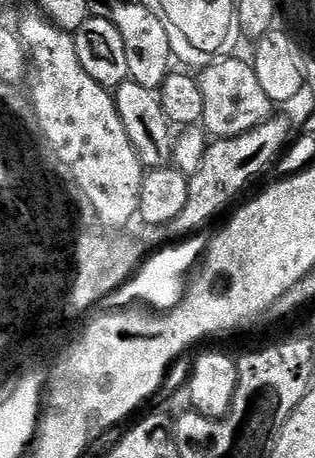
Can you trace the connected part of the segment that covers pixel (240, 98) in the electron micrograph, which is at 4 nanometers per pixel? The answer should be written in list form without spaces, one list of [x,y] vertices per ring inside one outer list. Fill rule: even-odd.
[[[239,56],[225,58],[212,66],[202,67],[197,77],[201,96],[205,96],[205,112],[201,126],[212,139],[241,136],[272,118],[273,104],[261,89],[257,72],[250,61],[242,62]]]

